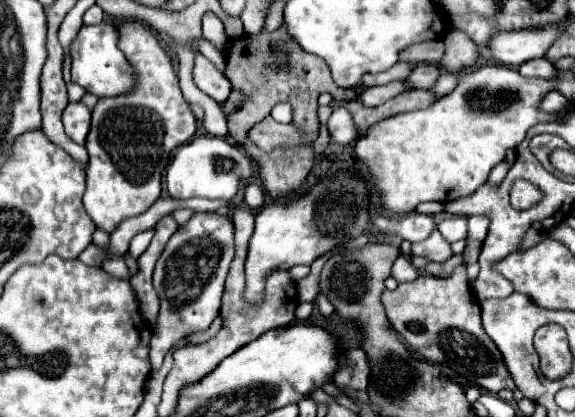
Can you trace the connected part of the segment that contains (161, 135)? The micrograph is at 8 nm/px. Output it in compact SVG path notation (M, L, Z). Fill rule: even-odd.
M135 20L117 26L119 50L133 66L135 86L129 94L101 98L93 108L91 130L85 140L89 152L87 190L83 206L97 228L105 232L129 218L145 212L161 194L161 172L169 164L171 152L185 144L197 130L197 118L185 102L179 78L157 40L157 32Z

